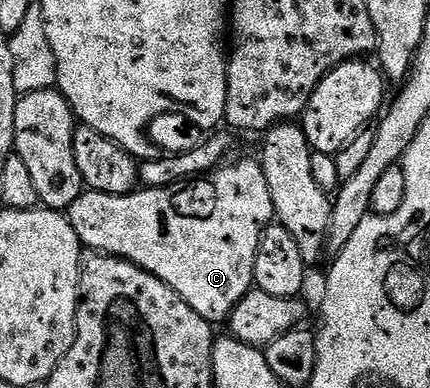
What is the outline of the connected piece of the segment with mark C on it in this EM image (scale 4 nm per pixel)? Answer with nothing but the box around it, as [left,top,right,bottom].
[68,159,275,322]

